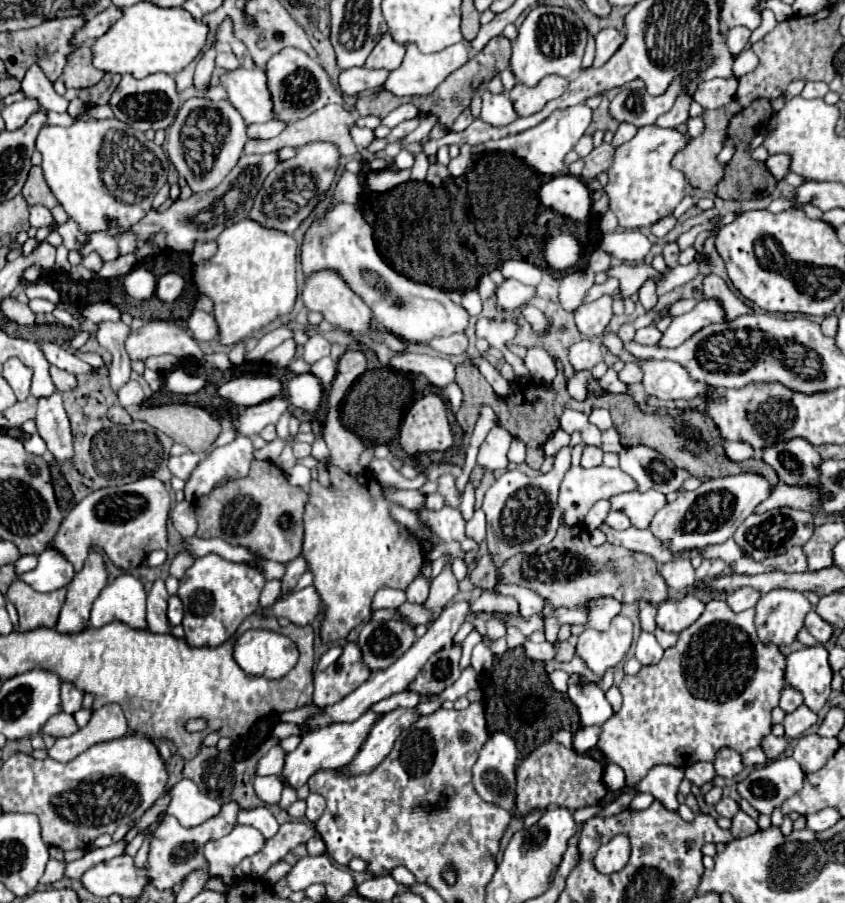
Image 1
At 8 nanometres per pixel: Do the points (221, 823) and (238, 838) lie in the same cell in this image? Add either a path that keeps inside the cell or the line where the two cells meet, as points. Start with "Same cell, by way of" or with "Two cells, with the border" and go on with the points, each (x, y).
Two cells, with the border (207, 871), (209, 864), (204, 854), (204, 848), (207, 846), (207, 843), (227, 836), (239, 823)

